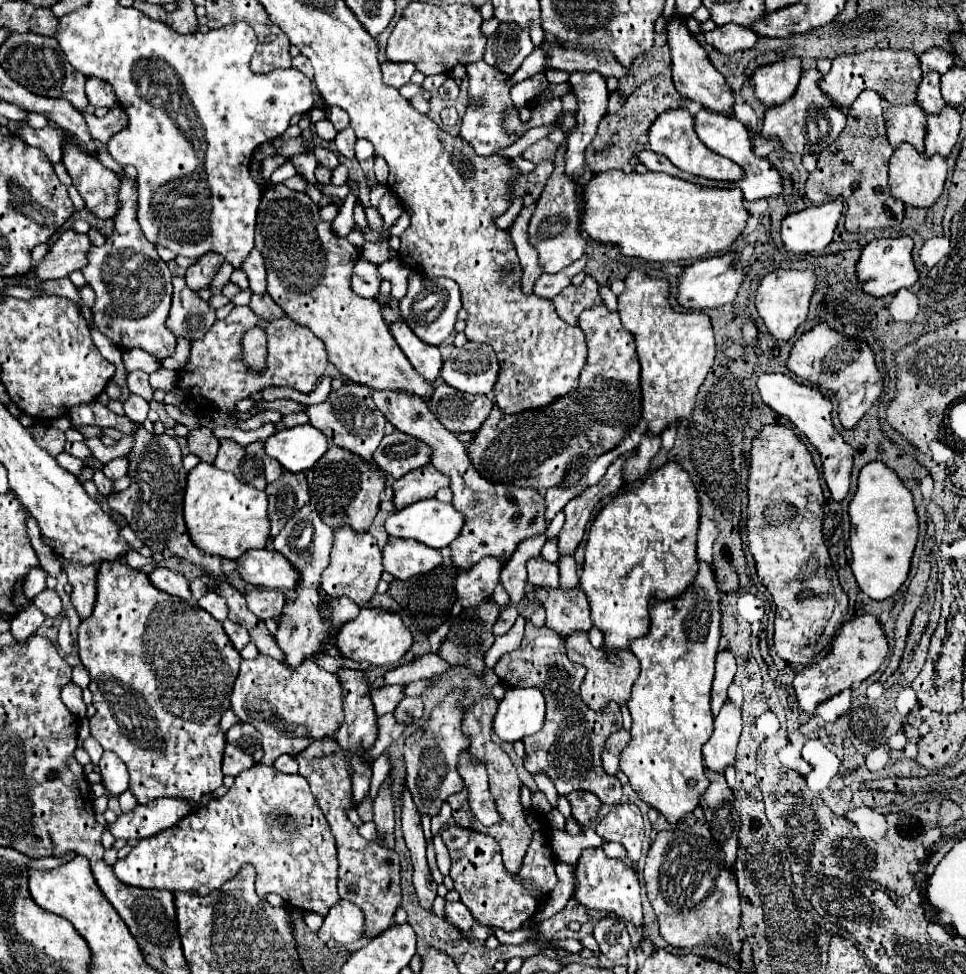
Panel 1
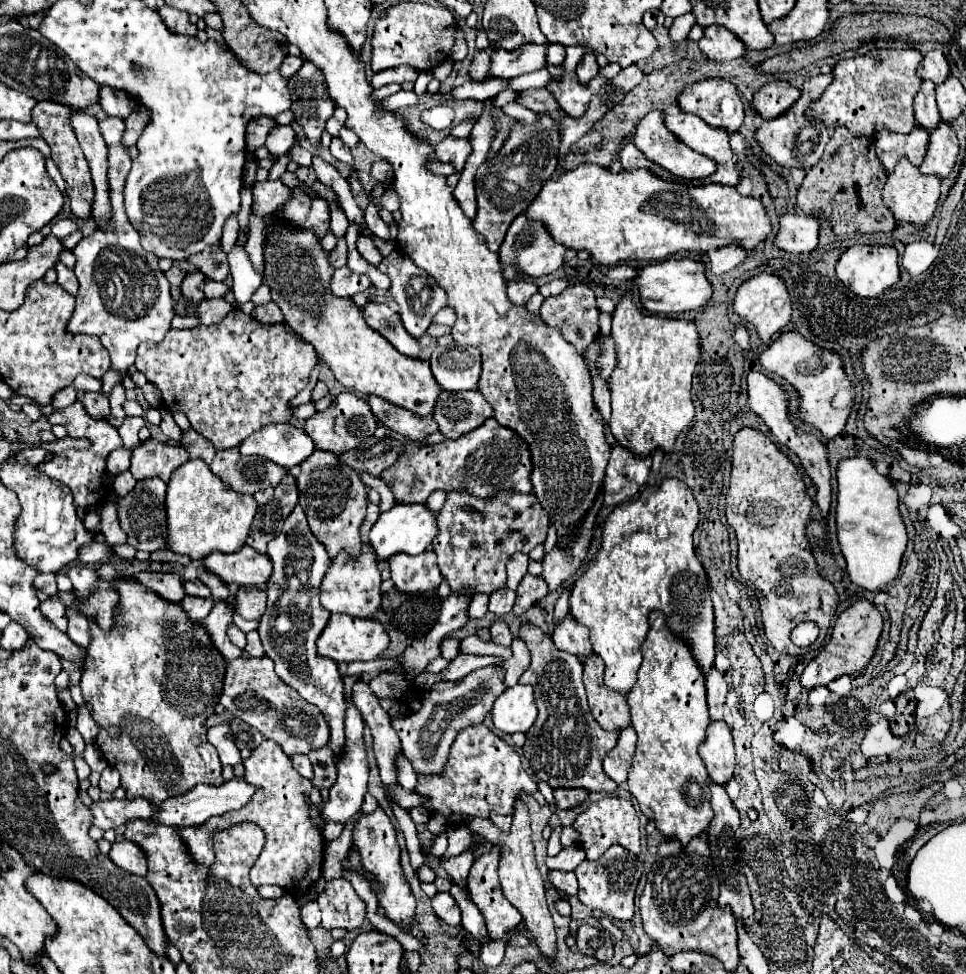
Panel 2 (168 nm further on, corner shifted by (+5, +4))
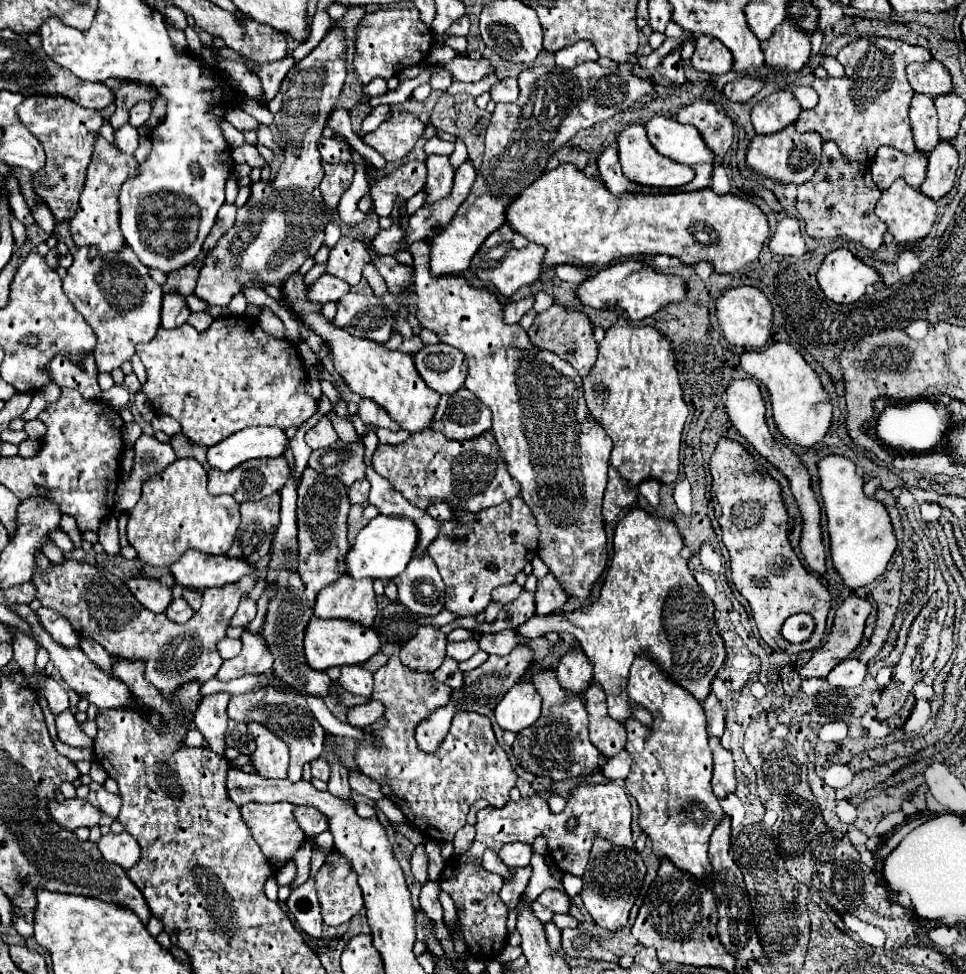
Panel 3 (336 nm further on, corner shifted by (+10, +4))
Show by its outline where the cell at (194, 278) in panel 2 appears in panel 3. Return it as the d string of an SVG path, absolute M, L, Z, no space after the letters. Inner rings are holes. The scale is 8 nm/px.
M166 293L164 303L162 303L162 321L160 325L164 329L180 327L188 321L190 309L186 305L186 297L182 293Z

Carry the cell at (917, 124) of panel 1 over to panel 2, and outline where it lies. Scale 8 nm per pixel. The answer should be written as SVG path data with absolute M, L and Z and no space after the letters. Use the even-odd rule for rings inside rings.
M915 127L909 137L901 133L879 133L875 137L875 153L881 161L885 173L893 173L901 157L907 157L913 165L921 165L927 153L929 133L921 127Z

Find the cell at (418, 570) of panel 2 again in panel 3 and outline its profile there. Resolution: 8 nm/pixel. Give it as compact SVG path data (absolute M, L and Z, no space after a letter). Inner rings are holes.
M424 555L414 557L400 577L392 579L398 587L398 601L418 615L438 615L444 607L444 581L436 563Z

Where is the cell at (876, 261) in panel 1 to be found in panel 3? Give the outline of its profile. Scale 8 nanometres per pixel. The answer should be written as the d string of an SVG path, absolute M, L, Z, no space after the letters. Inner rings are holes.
M836 249L828 253L818 269L820 289L836 303L854 303L862 299L866 289L876 285L878 279L878 271L862 263L848 249Z

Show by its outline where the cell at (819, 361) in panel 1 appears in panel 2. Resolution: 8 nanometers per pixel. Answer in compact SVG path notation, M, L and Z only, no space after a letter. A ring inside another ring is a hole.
M787 331L759 355L759 363L767 373L779 375L795 387L799 395L797 417L803 423L819 429L829 439L837 437L843 431L849 411L853 407L853 387L841 367L841 357L837 353L827 349L821 351L811 341L805 341L799 333Z

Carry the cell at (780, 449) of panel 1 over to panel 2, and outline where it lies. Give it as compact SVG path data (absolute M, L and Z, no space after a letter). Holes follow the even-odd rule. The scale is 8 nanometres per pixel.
M751 427L741 429L733 439L725 517L737 537L739 575L745 585L755 587L765 635L779 653L787 655L803 653L803 649L789 639L793 627L803 621L813 621L821 629L819 639L807 649L807 653L823 647L839 601L835 587L819 575L811 545L805 537L811 505L813 501L805 491L803 479L787 455L783 455L761 431Z

